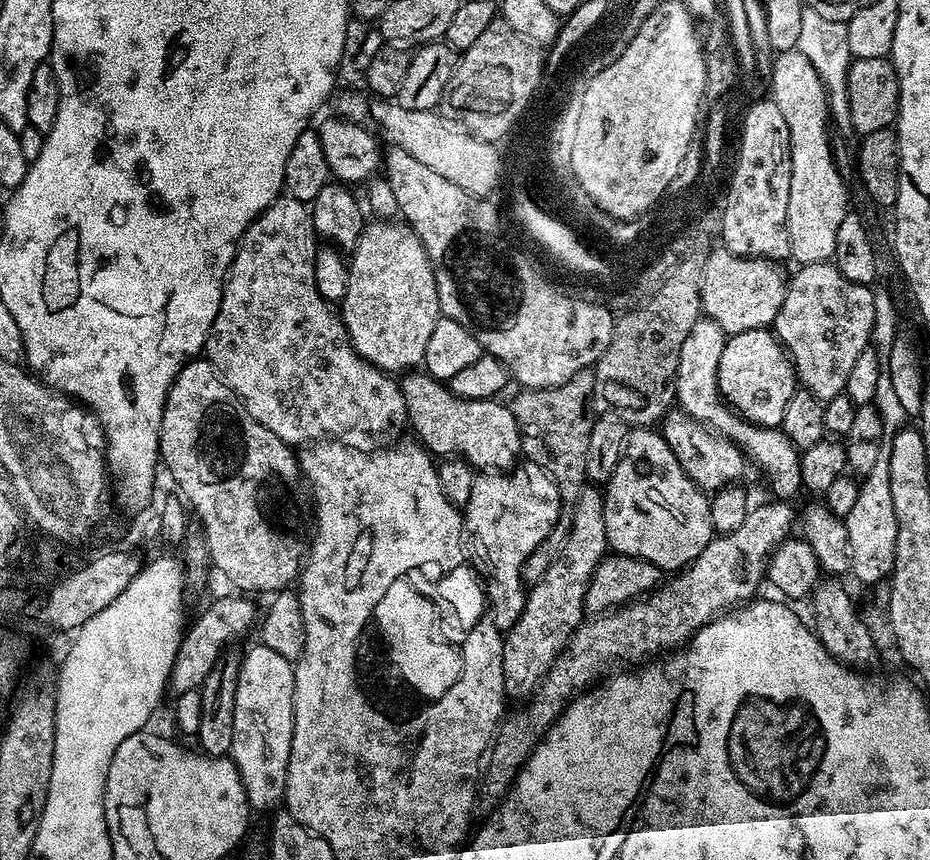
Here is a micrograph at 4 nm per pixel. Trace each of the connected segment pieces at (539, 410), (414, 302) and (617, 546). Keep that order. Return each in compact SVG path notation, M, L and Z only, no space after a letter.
M585 370L562 382L562 386L520 390L510 404L518 422L523 459L537 464L556 483L564 506L576 504L578 494L586 486L586 452L594 423L592 395L595 377L595 371Z
M376 218L365 223L358 242L350 250L348 285L342 302L344 328L348 331L353 350L383 372L403 374L423 365L426 342L430 342L430 334L434 334L434 326L438 326L441 318L434 270L418 234L395 219Z
M638 428L627 433L620 461L617 462L603 493L608 547L613 553L645 560L665 573L672 574L687 568L712 541L714 533L708 509L709 497L684 473L678 458L674 458L674 450L670 450L659 431Z

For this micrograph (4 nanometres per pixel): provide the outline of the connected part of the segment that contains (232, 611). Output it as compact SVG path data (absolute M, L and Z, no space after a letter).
M232 594L236 596L220 596L196 621L187 625L186 631L180 637L180 645L176 651L176 661L172 667L172 674L170 677L170 688L173 693L179 694L188 689L199 689L200 685L203 684L206 674L215 666L217 660L224 655L226 649L235 640L240 640L248 631L253 631L254 625L258 620L258 610L256 614L256 608L251 604L249 597L244 594Z

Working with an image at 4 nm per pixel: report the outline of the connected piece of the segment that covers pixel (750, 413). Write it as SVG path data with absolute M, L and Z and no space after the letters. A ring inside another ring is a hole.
M768 328L758 330L742 330L742 334L734 334L725 339L722 346L722 358L718 358L718 386L724 404L739 414L747 423L763 428L779 429L782 414L786 414L786 405L795 394L798 381L796 368L788 358L787 352L776 338L775 331Z

